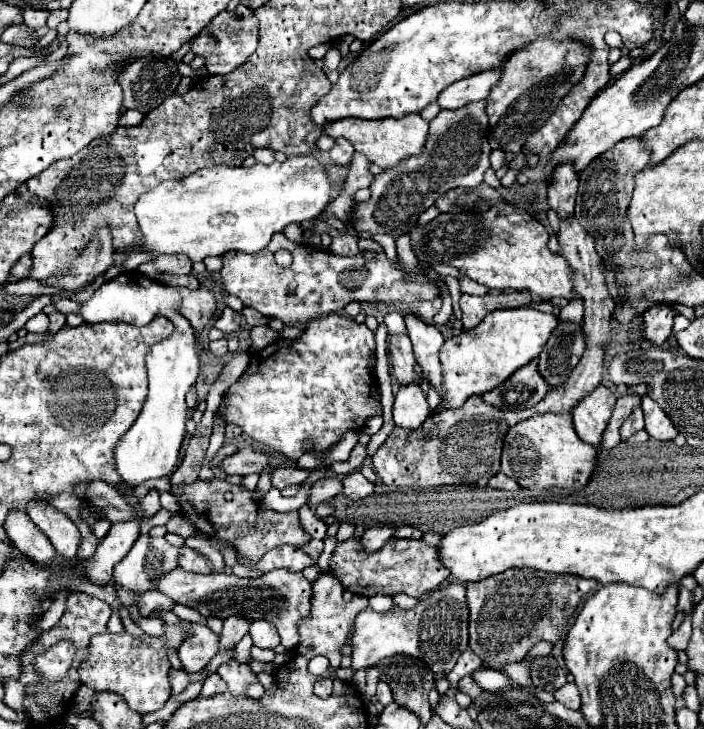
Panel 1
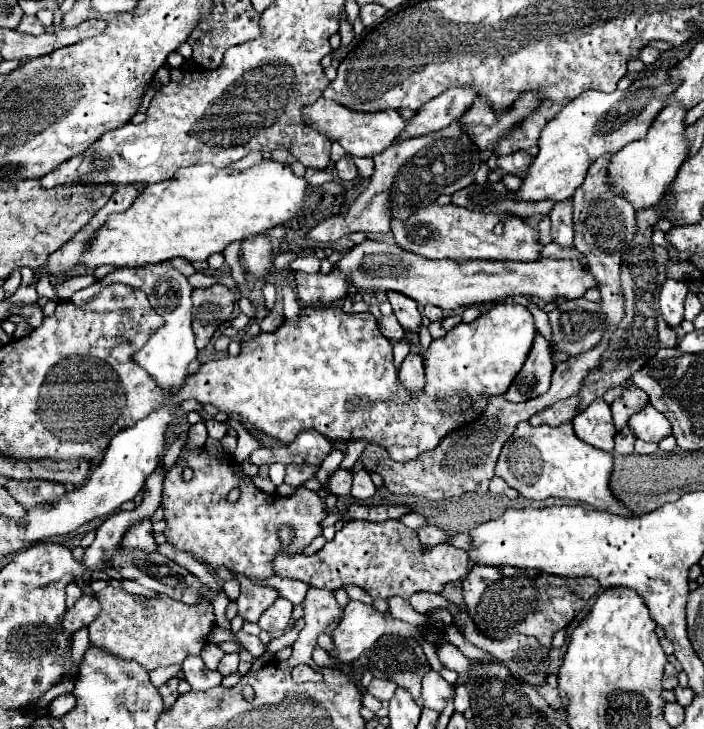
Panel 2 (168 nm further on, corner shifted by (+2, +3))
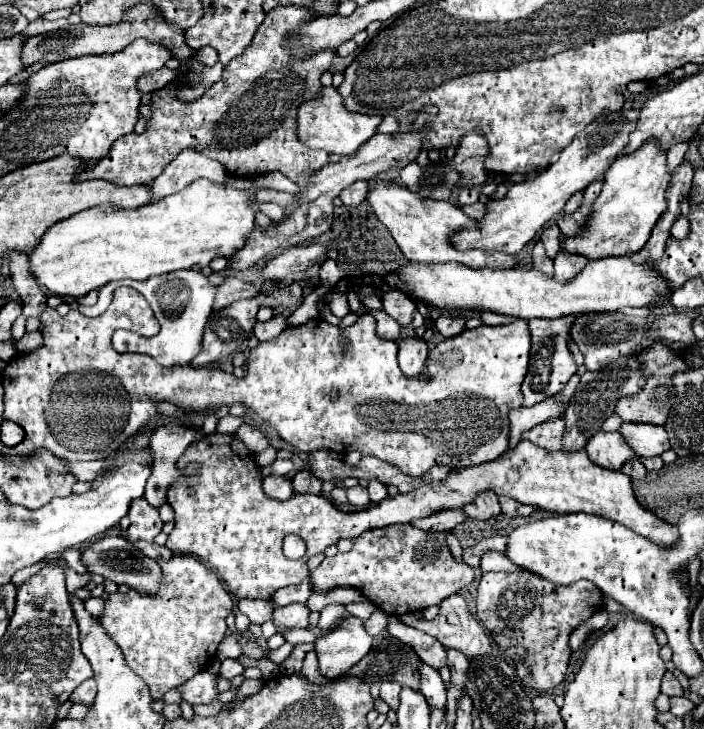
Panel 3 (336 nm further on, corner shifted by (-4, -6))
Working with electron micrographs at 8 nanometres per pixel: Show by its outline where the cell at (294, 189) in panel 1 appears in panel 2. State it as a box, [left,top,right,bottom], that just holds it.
[80,160,308,268]

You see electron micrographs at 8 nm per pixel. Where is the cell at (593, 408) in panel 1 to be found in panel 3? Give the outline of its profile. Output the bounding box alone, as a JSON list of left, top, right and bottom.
[586,431,636,471]

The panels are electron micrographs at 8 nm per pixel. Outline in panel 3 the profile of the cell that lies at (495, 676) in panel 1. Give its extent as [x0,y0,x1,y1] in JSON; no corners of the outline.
[386,615,446,669]

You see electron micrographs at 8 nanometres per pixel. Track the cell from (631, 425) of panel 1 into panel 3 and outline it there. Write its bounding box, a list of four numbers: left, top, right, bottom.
[620,457,646,479]

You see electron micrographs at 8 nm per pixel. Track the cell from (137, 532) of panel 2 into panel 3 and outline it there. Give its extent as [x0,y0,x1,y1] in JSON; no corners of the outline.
[128,499,162,541]

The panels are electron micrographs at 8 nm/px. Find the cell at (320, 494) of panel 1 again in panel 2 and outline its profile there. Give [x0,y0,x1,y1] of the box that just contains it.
[328,468,352,496]

